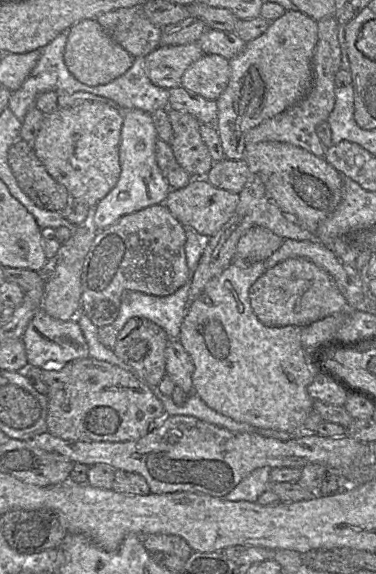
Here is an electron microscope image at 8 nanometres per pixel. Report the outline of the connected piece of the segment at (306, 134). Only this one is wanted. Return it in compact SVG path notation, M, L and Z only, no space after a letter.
M335 16L317 21L318 41L313 56L313 84L308 94L282 113L263 121L245 135L245 144L260 142L282 142L307 150L317 157L324 157L326 147L321 143L316 127L327 121L335 104L335 75L340 70L341 50L338 42L338 22Z

